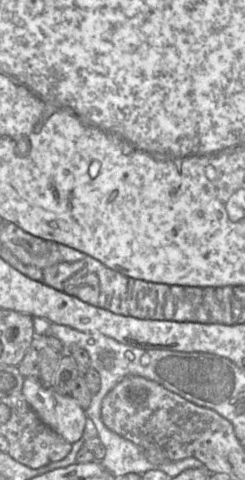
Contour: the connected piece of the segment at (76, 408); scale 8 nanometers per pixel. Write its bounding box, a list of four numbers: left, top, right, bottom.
[22,376,87,444]

